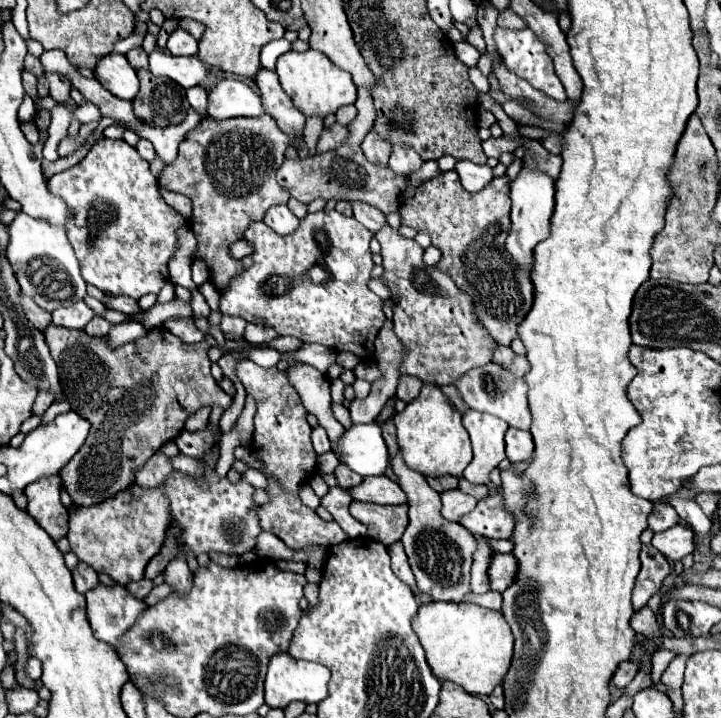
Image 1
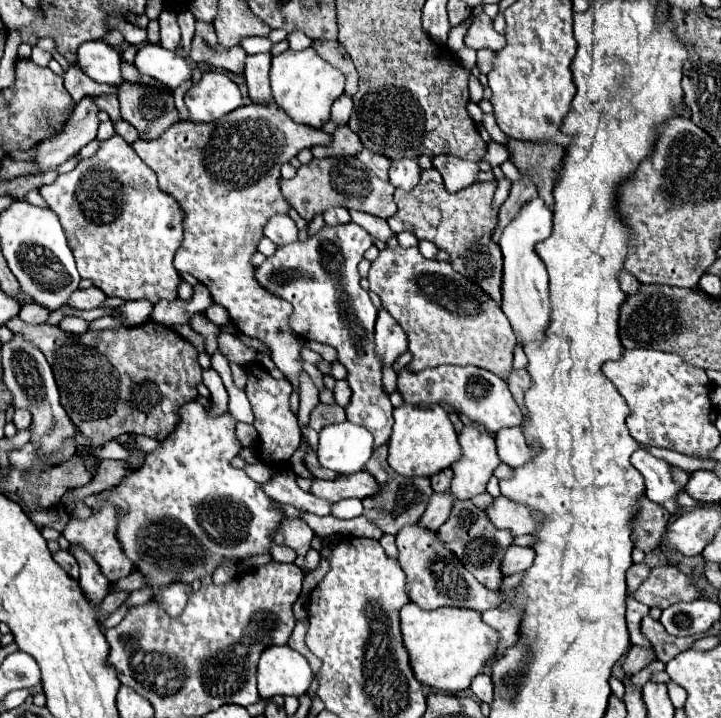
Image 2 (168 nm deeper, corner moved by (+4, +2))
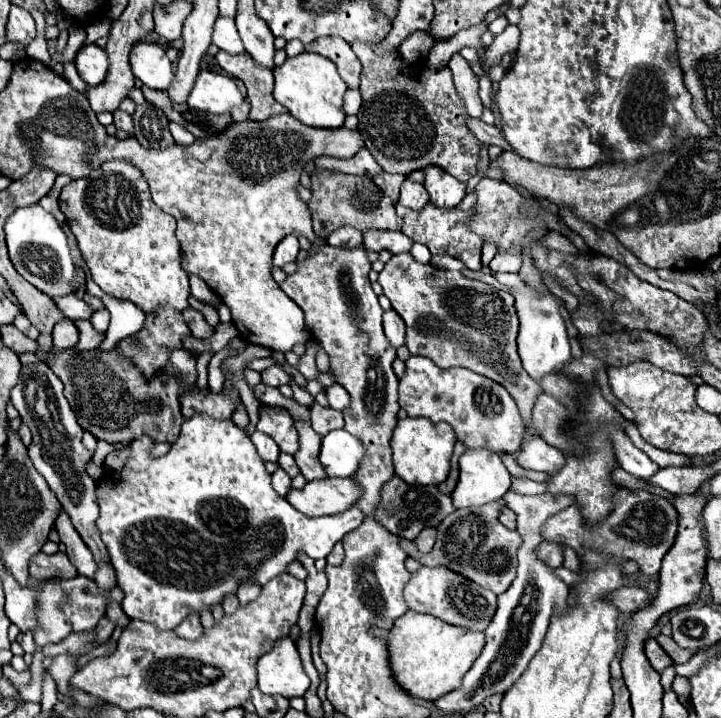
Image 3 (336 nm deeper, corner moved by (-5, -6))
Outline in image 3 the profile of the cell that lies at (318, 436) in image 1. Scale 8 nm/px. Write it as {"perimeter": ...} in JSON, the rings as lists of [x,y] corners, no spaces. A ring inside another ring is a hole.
{"perimeter":[[[313,403],[313,407],[309,409],[309,417],[311,417],[311,427],[321,437],[325,437],[329,431],[341,429],[345,425],[341,411],[335,411],[331,407],[321,407],[319,403]]]}

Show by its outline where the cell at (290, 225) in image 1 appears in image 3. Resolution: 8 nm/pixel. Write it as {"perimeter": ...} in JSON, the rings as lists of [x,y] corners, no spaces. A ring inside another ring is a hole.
{"perimeter":[[[287,235],[287,237],[275,247],[275,253],[273,253],[273,267],[283,267],[285,263],[295,261],[295,259],[297,259],[297,253],[299,253],[297,237]]]}

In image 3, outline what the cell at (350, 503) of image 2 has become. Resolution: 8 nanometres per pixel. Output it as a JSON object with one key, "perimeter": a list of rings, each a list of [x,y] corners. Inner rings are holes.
{"perimeter":[[[197,413],[197,415],[193,415],[191,419],[187,419],[183,423],[179,439],[171,445],[171,451],[167,455],[151,457],[151,449],[153,449],[153,439],[141,435],[139,439],[129,443],[129,459],[125,461],[123,469],[109,471],[97,481],[95,493],[97,493],[97,505],[99,505],[99,519],[95,521],[95,525],[99,527],[101,539],[103,539],[105,547],[107,547],[107,551],[109,551],[111,565],[115,567],[117,587],[125,595],[123,601],[121,601],[121,607],[123,607],[125,615],[129,619],[139,619],[139,621],[153,623],[155,627],[161,627],[161,631],[175,629],[183,619],[187,619],[189,613],[201,613],[203,609],[211,611],[211,607],[221,603],[225,595],[237,593],[239,585],[243,585],[243,583],[257,583],[257,585],[265,587],[271,579],[277,579],[281,573],[287,573],[287,567],[289,567],[289,563],[293,563],[297,559],[297,553],[305,553],[311,559],[327,557],[331,553],[333,545],[337,541],[341,541],[345,533],[357,529],[361,525],[361,521],[363,521],[363,513],[357,507],[351,507],[351,509],[347,509],[343,513],[337,513],[337,515],[331,515],[331,517],[305,517],[303,513],[293,509],[285,497],[279,497],[273,491],[271,475],[267,473],[265,463],[259,457],[253,441],[233,421],[217,421],[217,419],[209,417],[209,415]]]}

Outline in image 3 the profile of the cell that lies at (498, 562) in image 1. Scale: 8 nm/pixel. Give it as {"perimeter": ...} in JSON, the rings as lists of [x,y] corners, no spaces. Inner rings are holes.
{"perimeter":[[[541,543],[539,557],[553,569],[563,565],[563,545],[561,543]]]}

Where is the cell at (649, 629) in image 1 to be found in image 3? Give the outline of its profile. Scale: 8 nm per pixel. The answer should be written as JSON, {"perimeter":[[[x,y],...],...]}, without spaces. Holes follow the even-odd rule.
{"perimeter":[[[659,635],[657,637],[659,645],[667,651],[667,655],[673,659],[673,663],[687,663],[697,651],[689,651],[689,649],[681,649],[671,637],[665,637],[665,635]]]}

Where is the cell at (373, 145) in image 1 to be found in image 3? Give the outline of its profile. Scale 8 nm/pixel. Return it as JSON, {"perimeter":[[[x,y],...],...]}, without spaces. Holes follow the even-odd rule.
{"perimeter":[[[381,173],[381,175],[377,175],[373,181],[375,181],[375,185],[377,185],[385,195],[389,195],[395,203],[399,201],[399,187],[401,187],[401,183],[405,181],[405,177],[403,177],[403,175]]]}

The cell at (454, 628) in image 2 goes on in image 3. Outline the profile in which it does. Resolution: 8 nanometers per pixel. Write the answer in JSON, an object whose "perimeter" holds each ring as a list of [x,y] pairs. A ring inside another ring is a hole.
{"perimeter":[[[407,611],[405,615],[401,615],[395,621],[395,627],[391,627],[391,631],[375,629],[375,631],[371,631],[371,635],[379,637],[387,643],[389,663],[391,663],[391,673],[395,675],[395,683],[399,683],[399,687],[403,687],[403,691],[407,691],[411,697],[419,697],[425,701],[435,701],[439,695],[445,695],[445,693],[457,689],[461,685],[461,677],[469,671],[469,667],[479,657],[479,653],[485,645],[483,633],[471,633],[471,631],[465,631],[459,627],[451,627],[439,619],[433,619],[431,615],[423,615],[423,613],[415,613],[415,611]]]}

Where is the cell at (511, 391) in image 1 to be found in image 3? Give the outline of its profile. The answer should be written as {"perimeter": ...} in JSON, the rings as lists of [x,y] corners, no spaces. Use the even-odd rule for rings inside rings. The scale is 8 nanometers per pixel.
{"perimeter":[[[409,357],[405,361],[405,373],[399,379],[399,405],[407,411],[409,417],[425,417],[431,423],[449,423],[455,429],[457,441],[461,441],[467,449],[489,449],[495,453],[515,453],[521,447],[521,439],[525,433],[523,419],[519,415],[519,409],[507,389],[503,389],[499,383],[477,375],[469,369],[441,369],[427,357]]]}

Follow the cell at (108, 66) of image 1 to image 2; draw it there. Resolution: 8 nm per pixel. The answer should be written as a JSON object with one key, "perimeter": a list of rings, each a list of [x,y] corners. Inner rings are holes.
{"perimeter":[[[104,41],[82,43],[82,47],[78,49],[78,67],[96,83],[118,87],[124,81],[120,63],[122,59],[118,51]]]}

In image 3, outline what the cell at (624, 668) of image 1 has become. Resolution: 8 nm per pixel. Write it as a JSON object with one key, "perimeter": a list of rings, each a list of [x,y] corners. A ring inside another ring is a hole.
{"perimeter":[[[653,637],[647,639],[647,643],[645,643],[645,653],[647,653],[647,659],[651,661],[651,665],[655,667],[655,671],[663,671],[667,665],[673,663],[671,657],[659,647],[659,643],[657,643]]]}

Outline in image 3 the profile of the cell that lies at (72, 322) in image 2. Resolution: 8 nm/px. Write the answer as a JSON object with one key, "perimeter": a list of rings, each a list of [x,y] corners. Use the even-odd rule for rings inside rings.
{"perimeter":[[[61,319],[53,329],[53,347],[57,351],[71,349],[79,341],[79,331],[71,319]]]}

